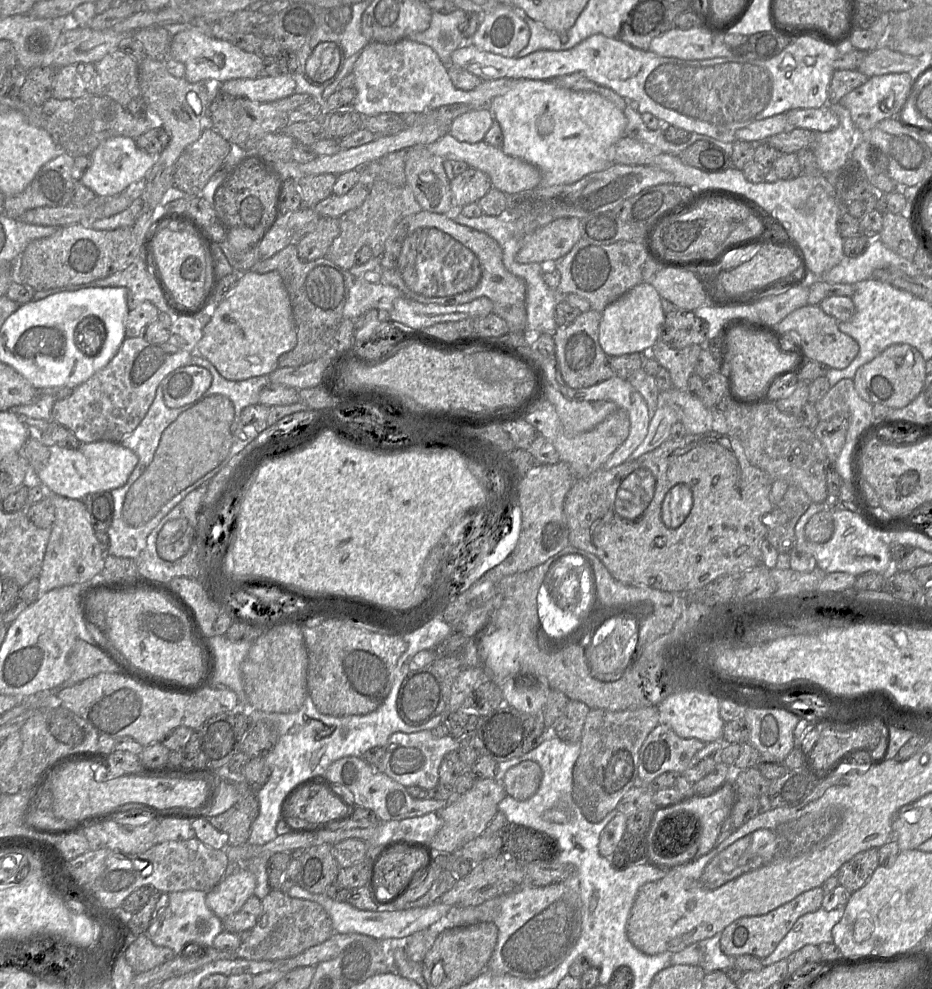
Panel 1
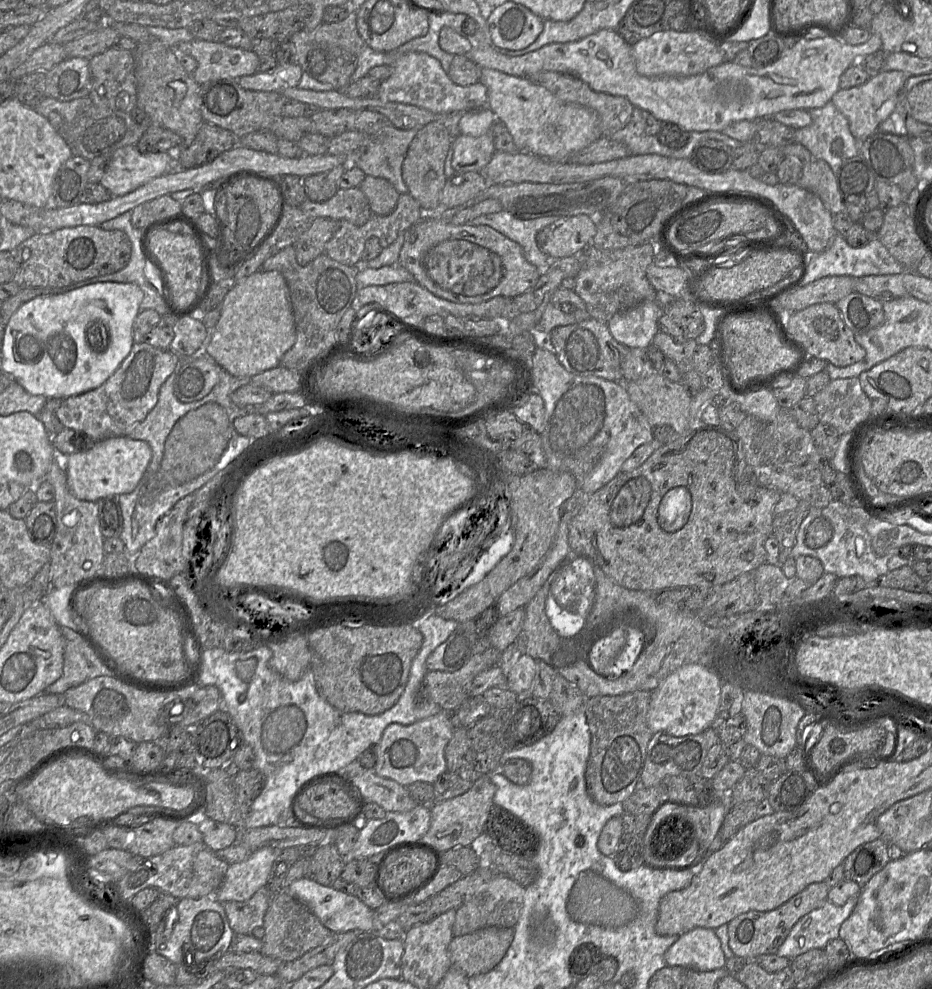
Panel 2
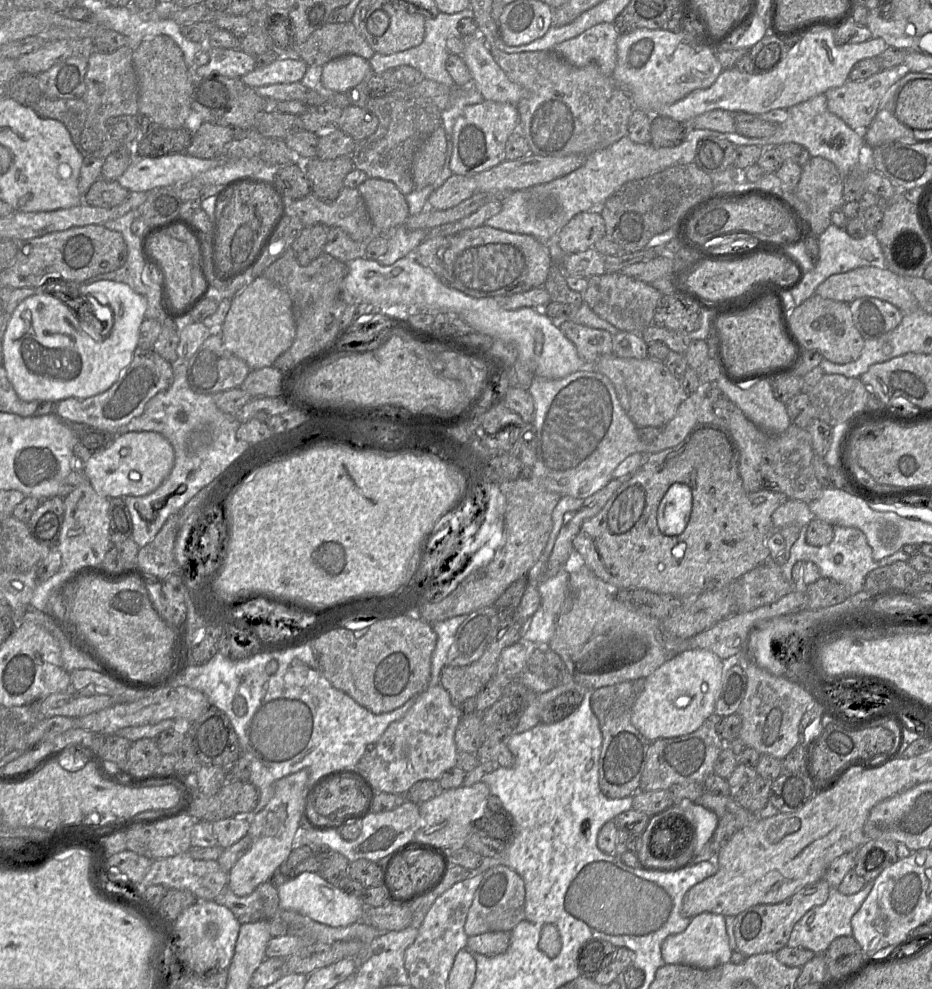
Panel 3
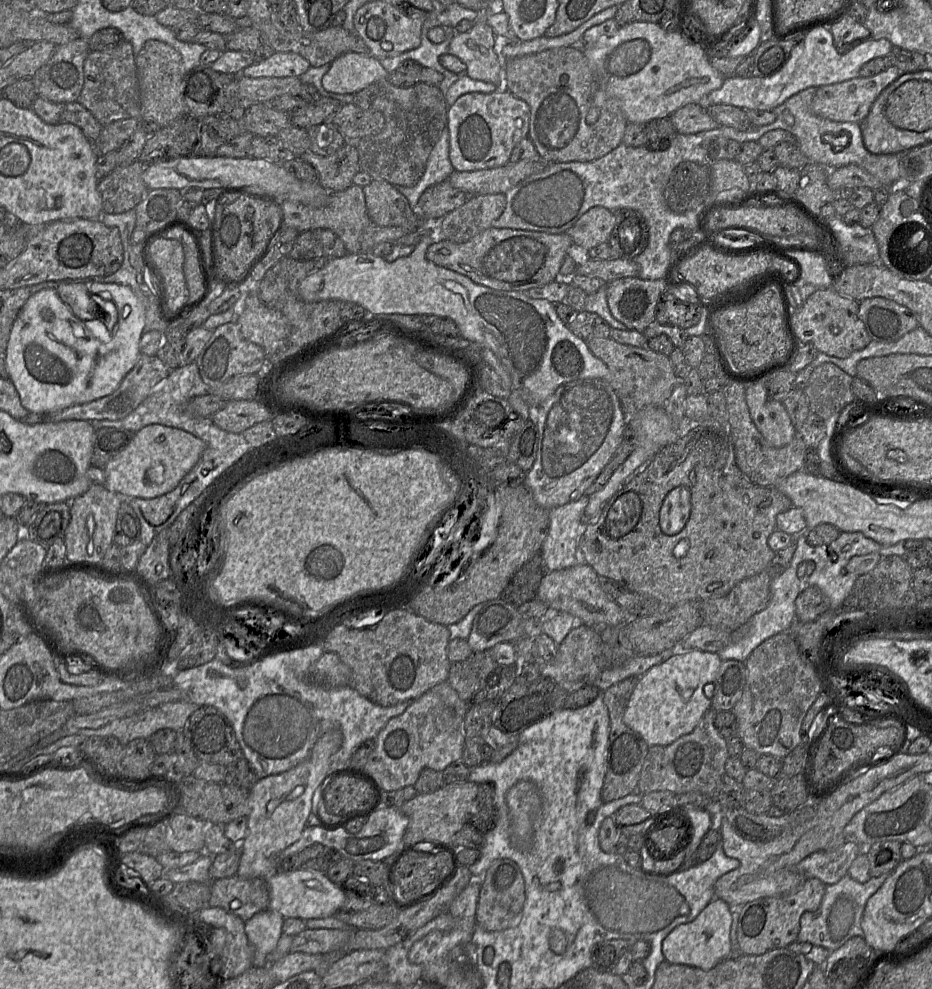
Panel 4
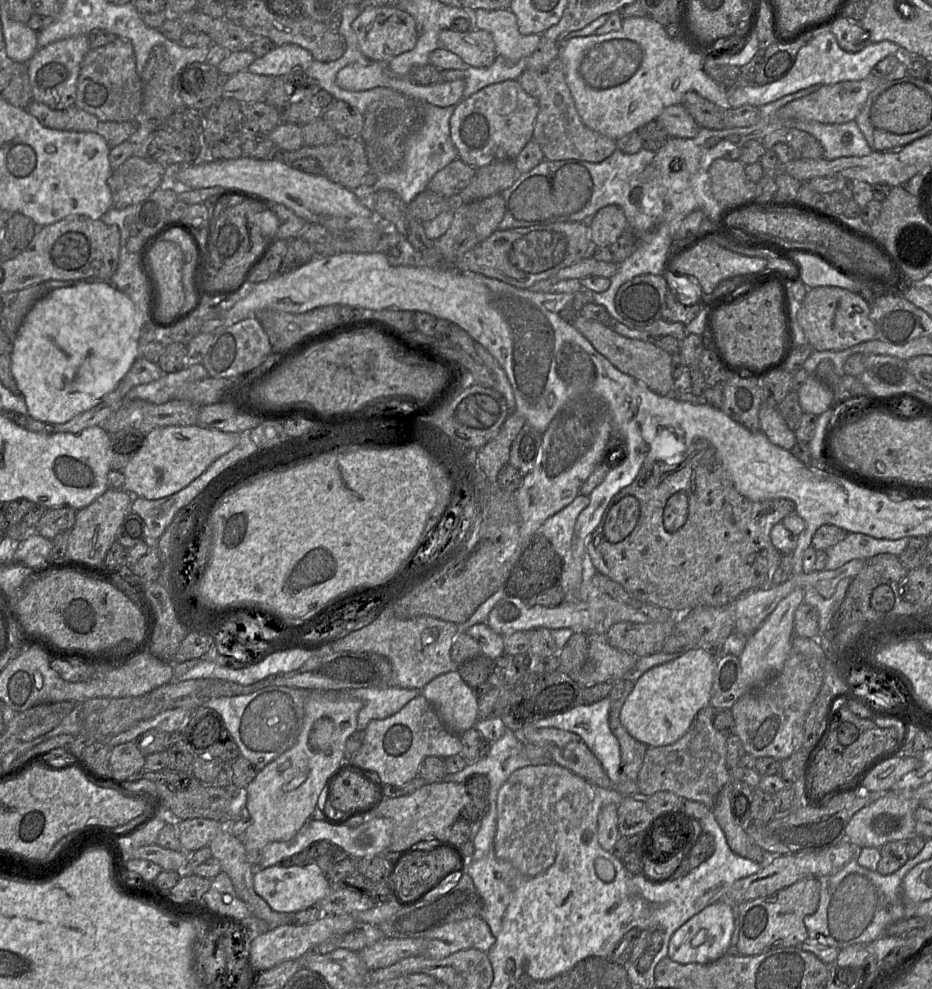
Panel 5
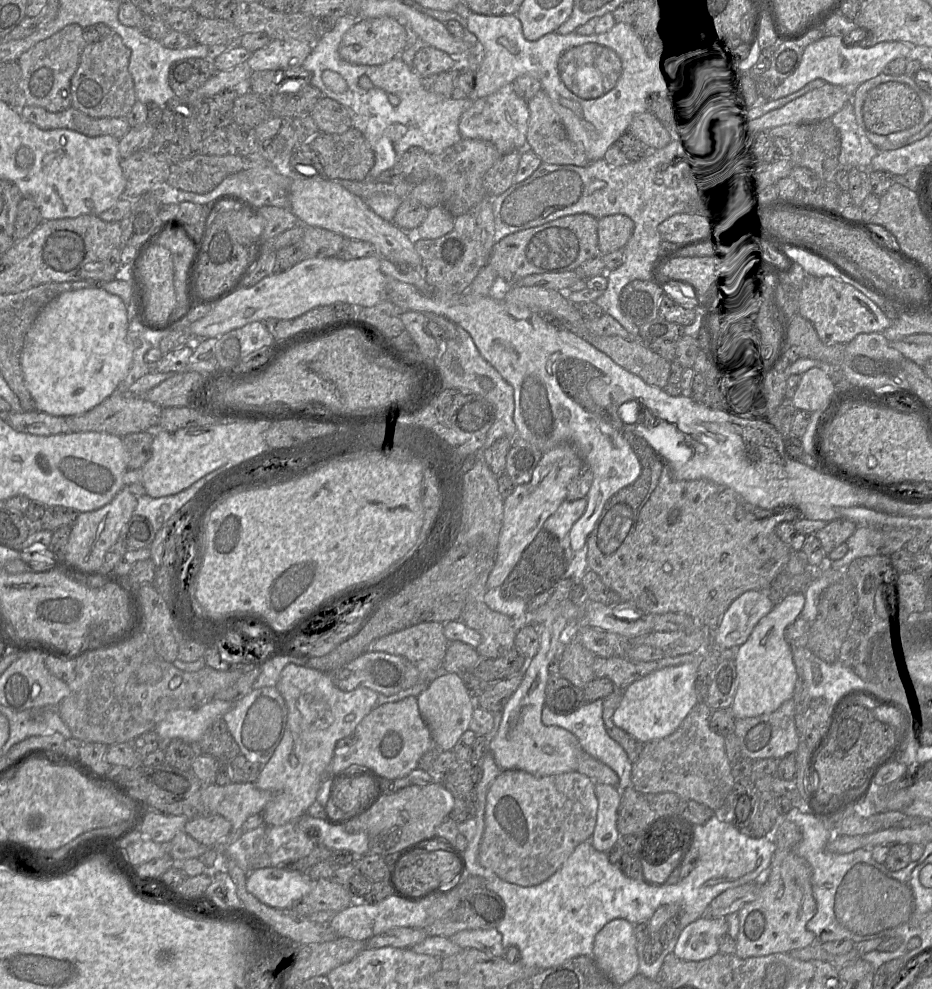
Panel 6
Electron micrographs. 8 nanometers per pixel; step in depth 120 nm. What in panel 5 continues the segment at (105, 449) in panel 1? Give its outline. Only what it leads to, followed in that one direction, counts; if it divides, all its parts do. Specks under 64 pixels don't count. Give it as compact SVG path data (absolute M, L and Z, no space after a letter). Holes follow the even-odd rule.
M198 425L155 428L145 435L141 447L125 466L125 483L122 489L148 500L172 495L200 476L215 460L236 447L242 436L244 435Z

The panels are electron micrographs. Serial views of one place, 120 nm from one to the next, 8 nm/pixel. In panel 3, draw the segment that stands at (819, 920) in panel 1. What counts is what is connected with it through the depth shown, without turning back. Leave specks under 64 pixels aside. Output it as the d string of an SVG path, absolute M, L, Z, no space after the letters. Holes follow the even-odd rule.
M874 881L866 882L855 894L844 895L837 888L831 888L827 901L809 910L794 926L786 946L805 948L815 954L824 954L833 940L842 936L852 936L851 919L871 892Z

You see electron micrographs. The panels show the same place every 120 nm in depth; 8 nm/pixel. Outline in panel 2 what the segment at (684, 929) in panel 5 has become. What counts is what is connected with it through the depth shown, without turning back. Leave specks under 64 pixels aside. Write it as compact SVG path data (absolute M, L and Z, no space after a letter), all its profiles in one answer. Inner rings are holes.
M695 928L683 935L666 951L668 966L697 971L724 968L726 957L714 929Z

